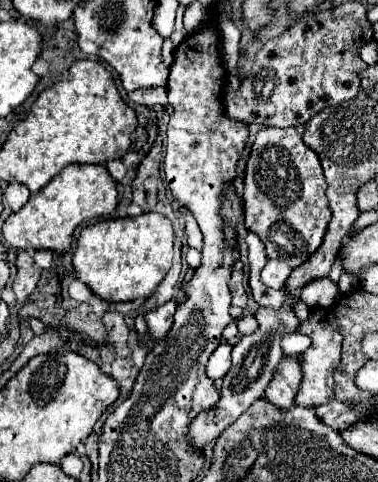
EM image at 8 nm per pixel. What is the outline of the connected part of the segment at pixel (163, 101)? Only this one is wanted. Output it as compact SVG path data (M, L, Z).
M163 86L157 88L141 88L135 92L129 92L129 100L133 104L143 104L143 106L167 106L167 90Z

